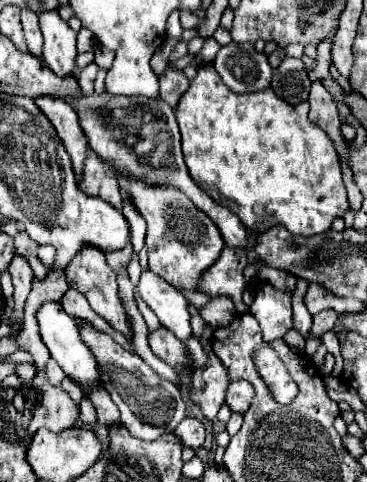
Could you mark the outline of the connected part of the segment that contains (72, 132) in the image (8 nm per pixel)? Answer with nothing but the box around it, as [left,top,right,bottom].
[34,97,86,179]

